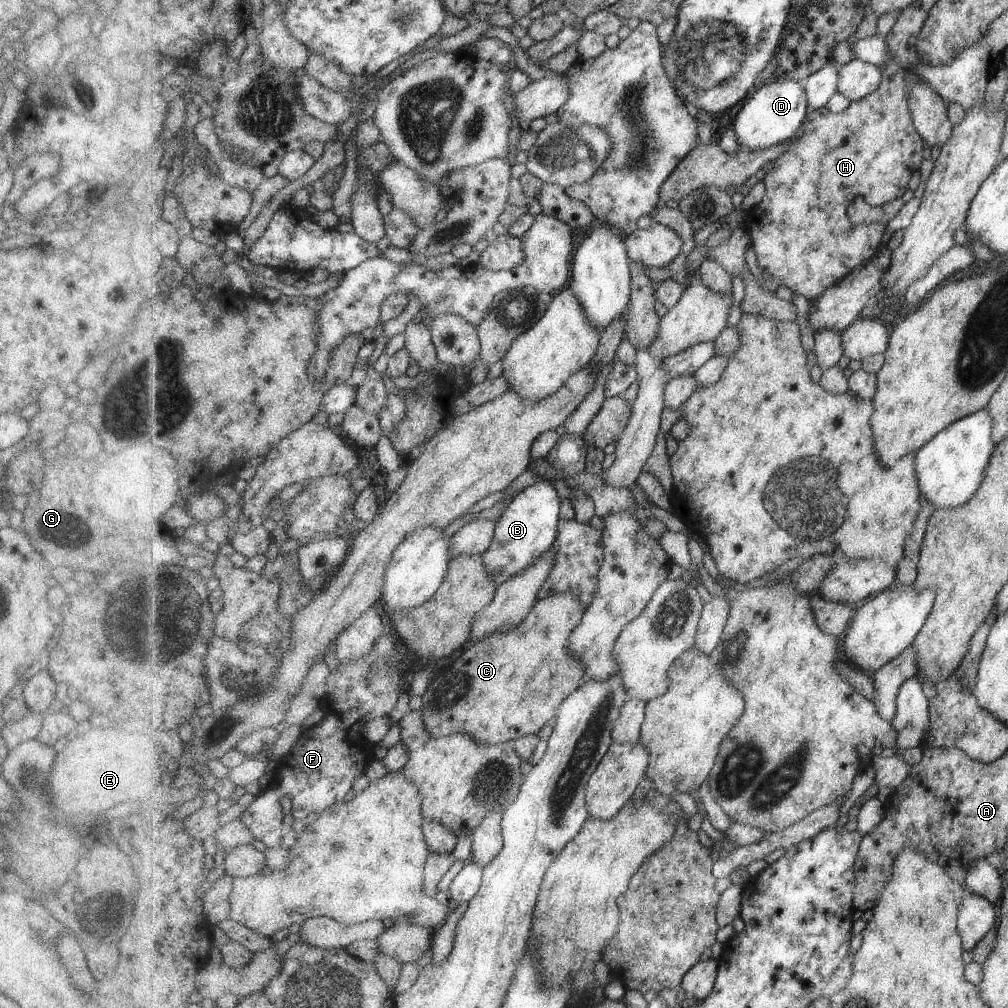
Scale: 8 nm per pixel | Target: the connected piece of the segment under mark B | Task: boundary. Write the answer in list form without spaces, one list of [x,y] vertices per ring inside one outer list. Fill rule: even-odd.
[[[541,481],[521,491],[510,501],[505,512],[496,521],[497,528],[494,532],[493,542],[489,550],[483,555],[485,568],[491,573],[498,586],[531,567],[548,550],[554,548],[560,527],[562,498],[563,496],[557,492],[557,488],[553,486],[551,481]]]

